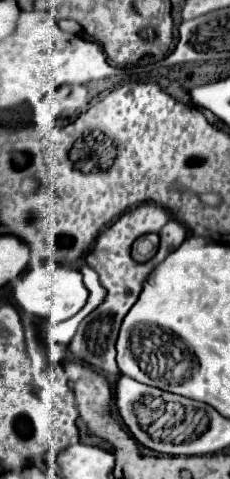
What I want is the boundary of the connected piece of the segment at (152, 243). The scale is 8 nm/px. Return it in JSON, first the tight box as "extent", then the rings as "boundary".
{"extent":[131,234,159,261],"boundary":[[[149,234],[134,241],[131,256],[135,261],[147,261],[157,253],[159,247],[158,234]]]}

